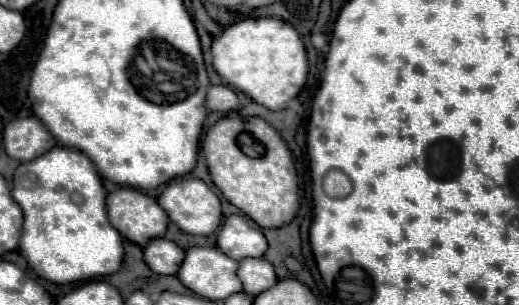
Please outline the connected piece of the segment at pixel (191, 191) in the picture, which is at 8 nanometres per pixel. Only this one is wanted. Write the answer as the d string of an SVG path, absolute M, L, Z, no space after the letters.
M186 178L186 180L174 180L170 182L164 192L158 198L158 204L166 210L166 214L170 216L170 220L188 234L200 234L200 236L208 236L212 234L222 220L222 212L220 212L220 198L198 178Z

